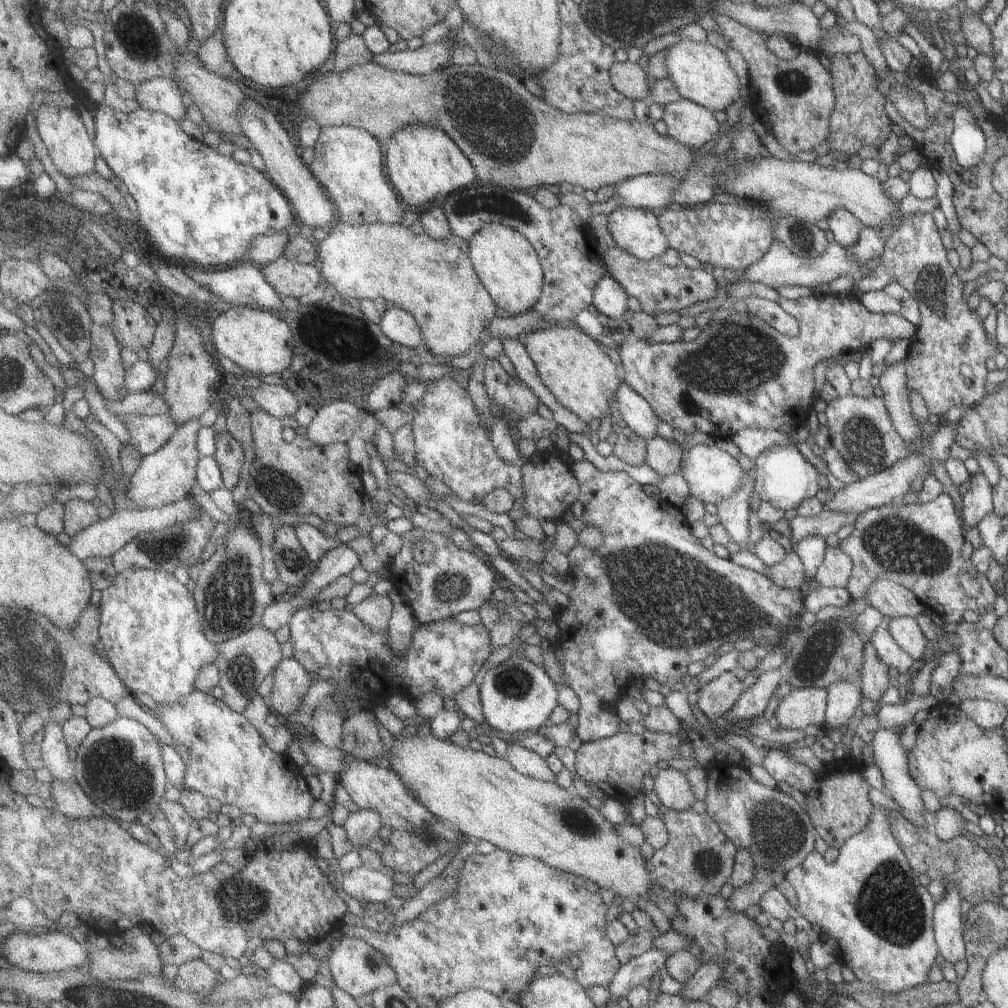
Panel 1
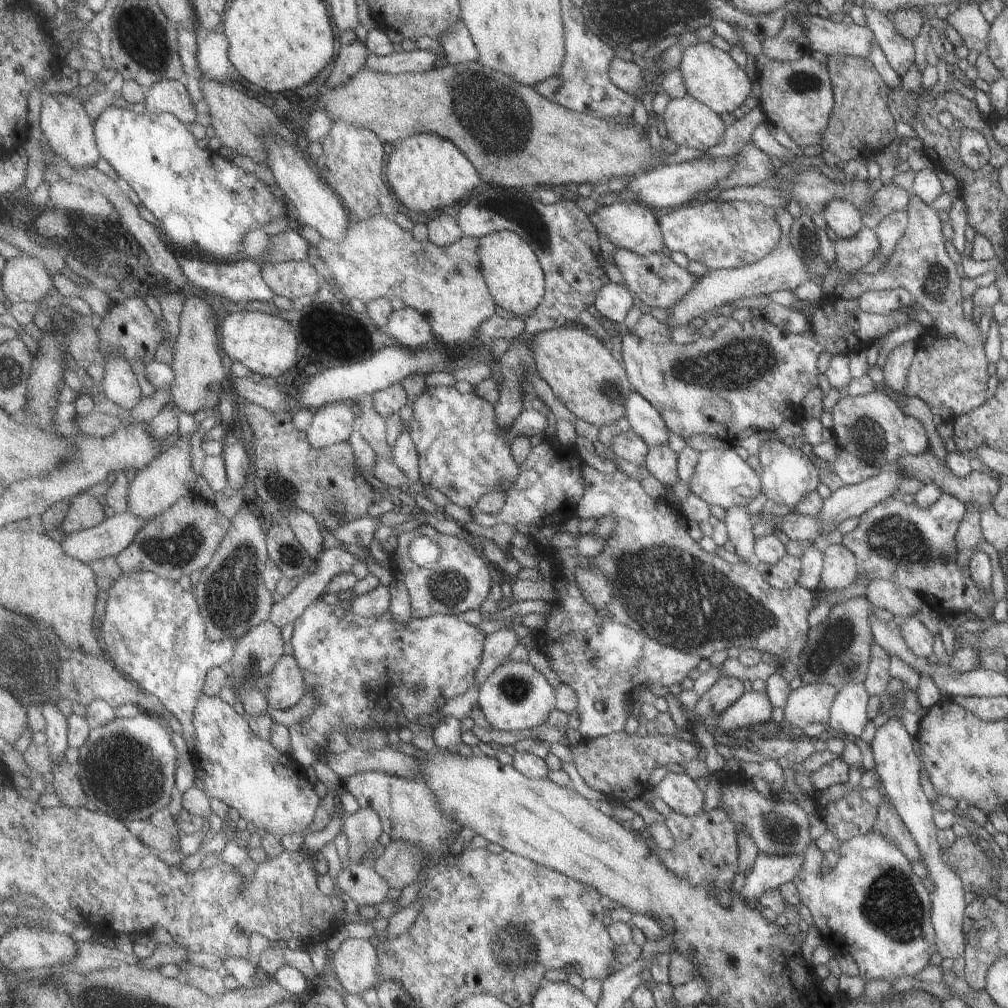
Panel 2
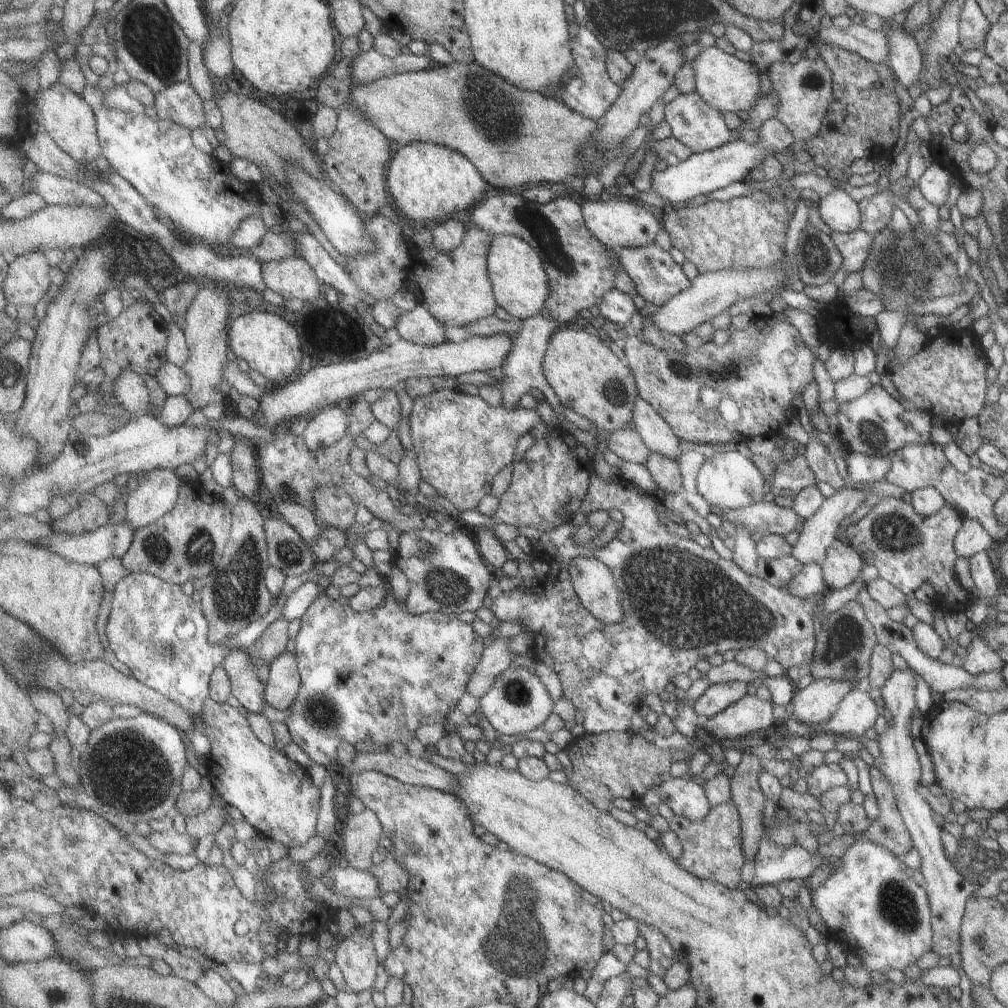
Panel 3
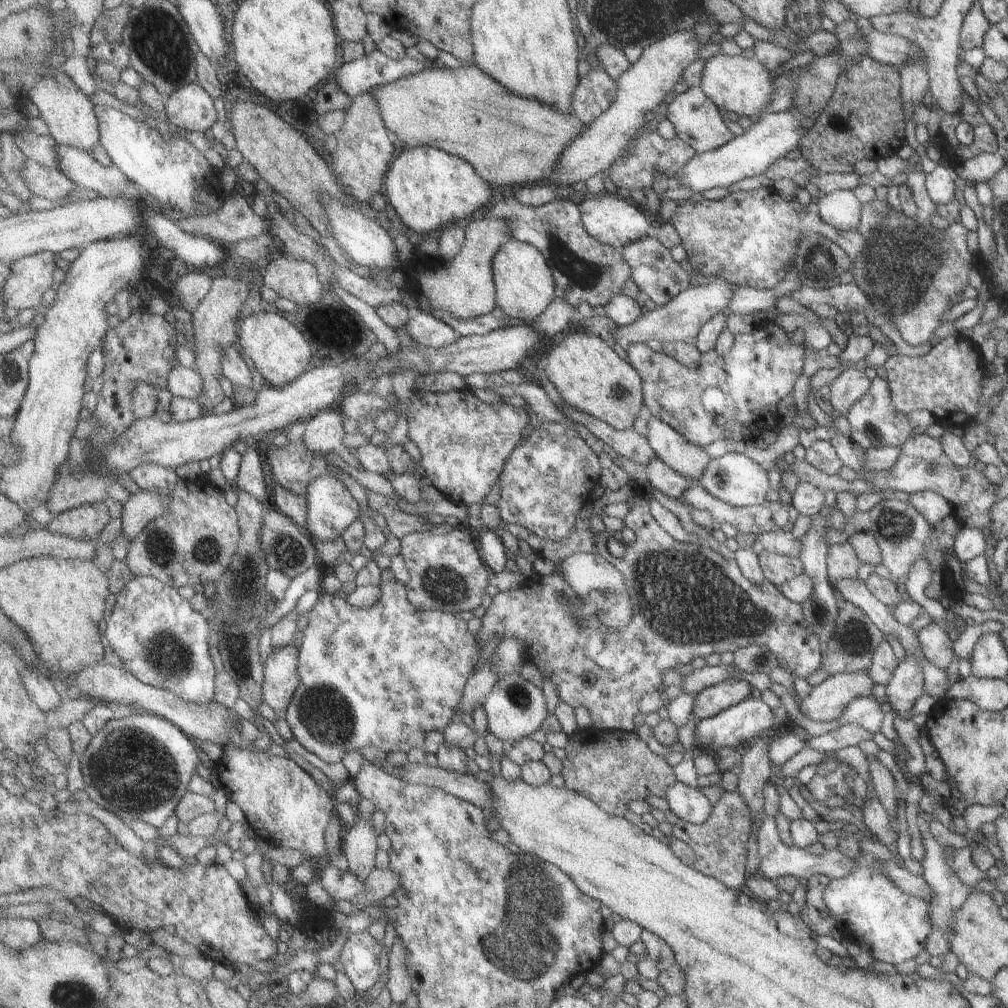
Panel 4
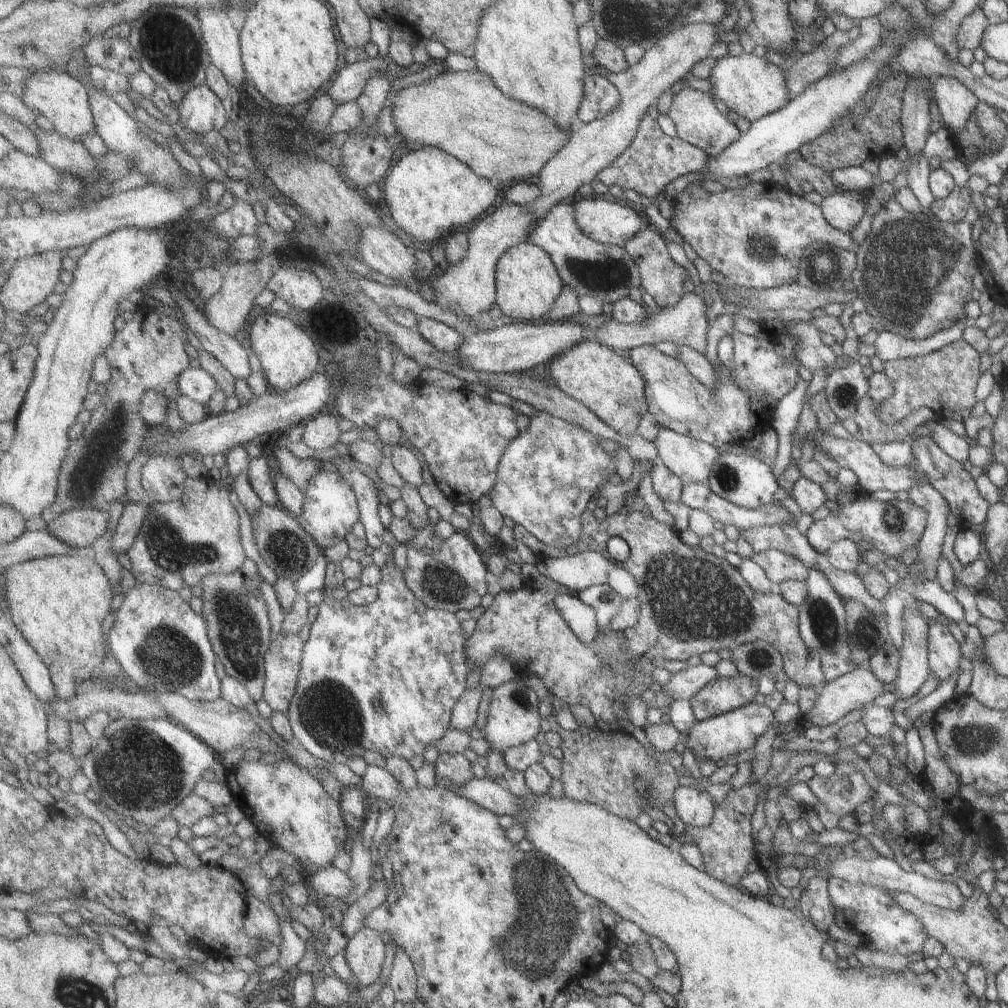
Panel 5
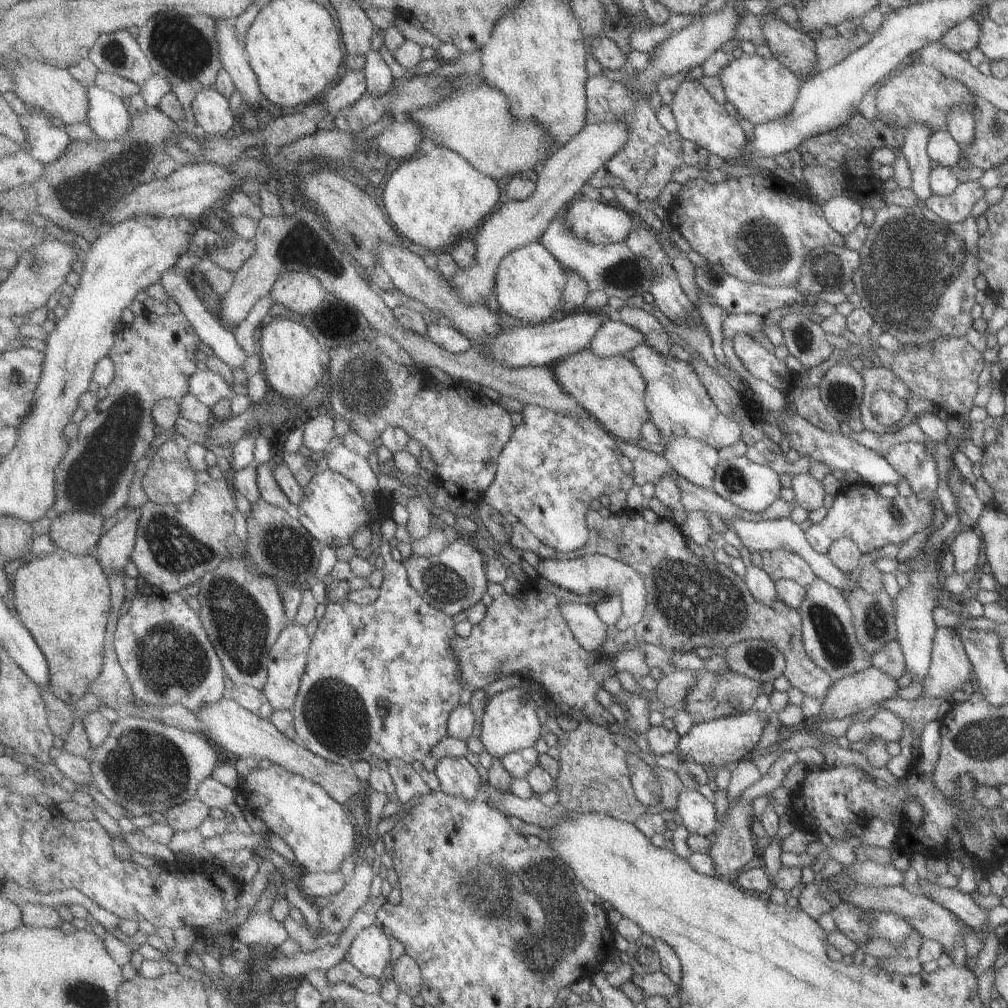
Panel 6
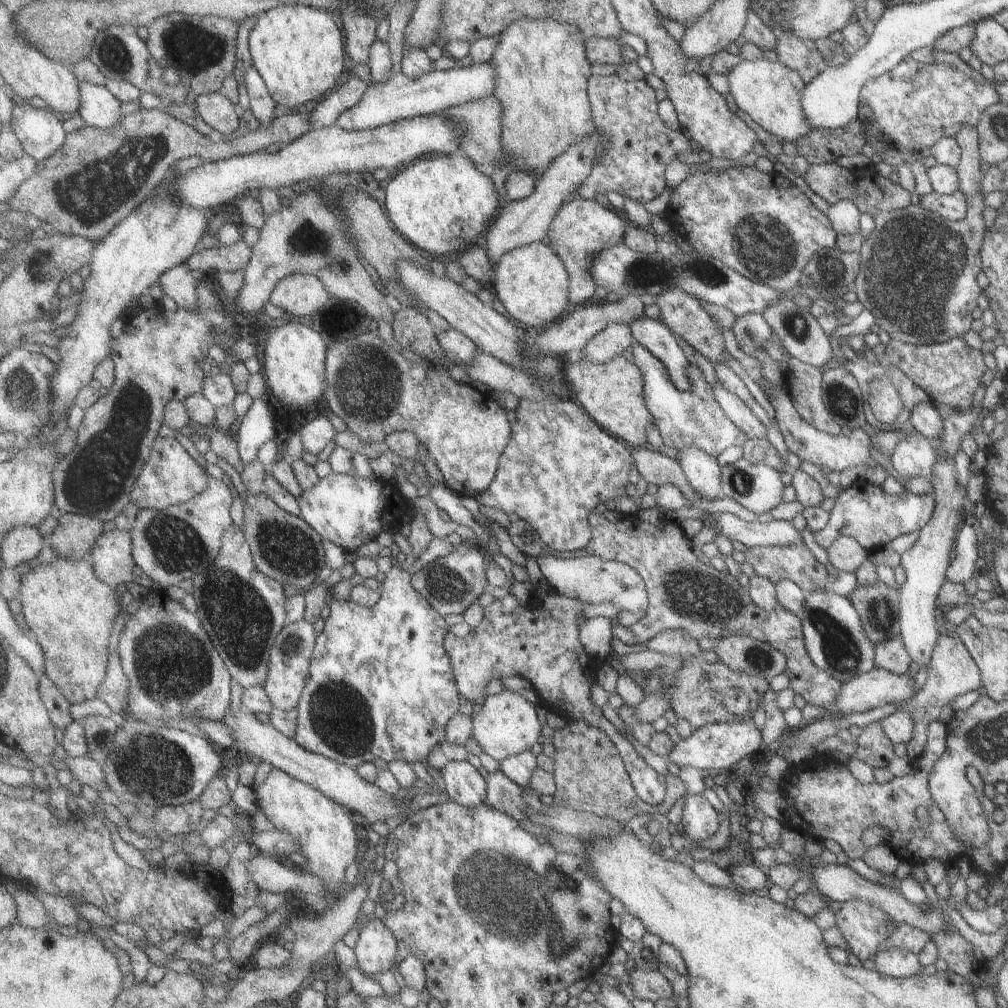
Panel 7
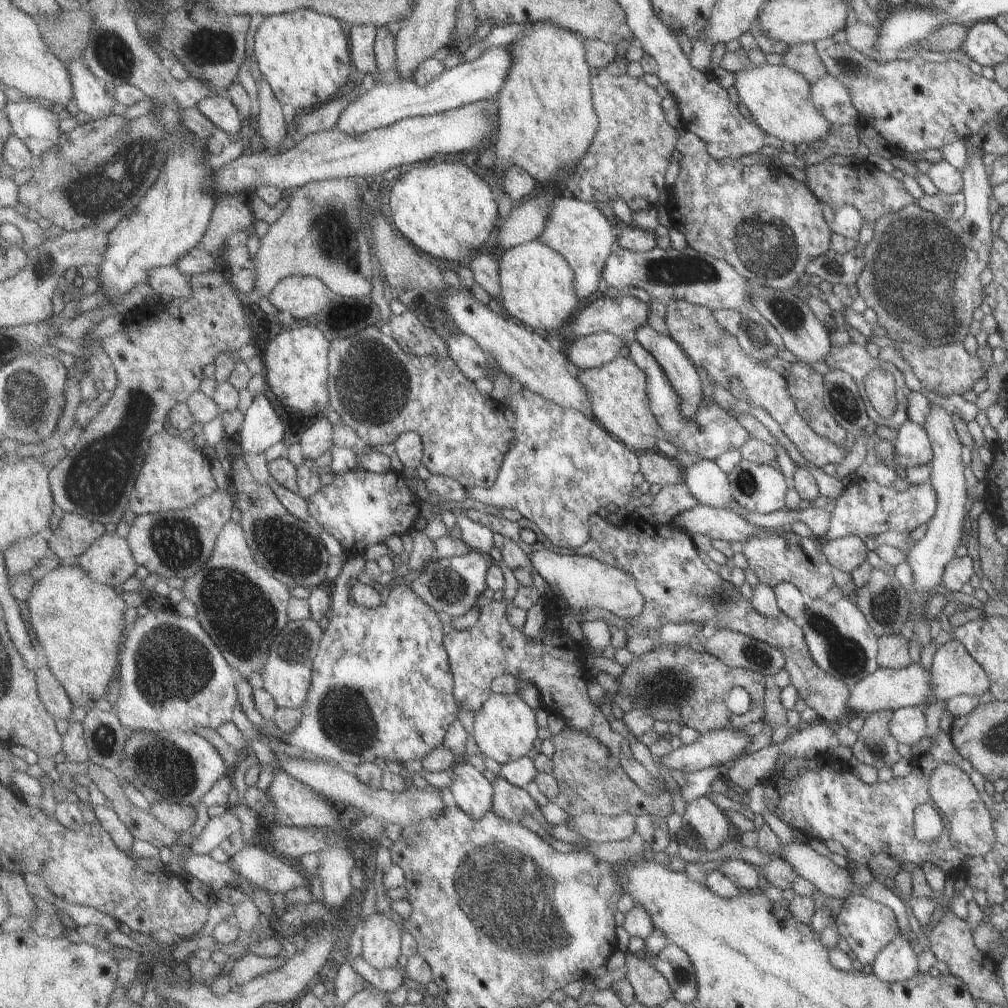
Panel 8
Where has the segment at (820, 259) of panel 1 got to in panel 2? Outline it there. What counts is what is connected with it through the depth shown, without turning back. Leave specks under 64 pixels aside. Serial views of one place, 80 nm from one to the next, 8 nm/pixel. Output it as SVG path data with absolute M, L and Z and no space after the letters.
M782 238L780 245L774 252L762 258L759 262L736 269L709 270L706 275L699 277L696 287L686 297L668 308L667 311L670 313L668 325L671 329L691 325L695 318L699 318L708 312L715 314L714 311L721 306L725 306L725 304L736 304L741 299L761 296L761 294L773 294L778 290L791 291L805 282L815 283L815 280L821 280L821 278L823 277L811 275L804 268L798 254L792 249L790 240Z

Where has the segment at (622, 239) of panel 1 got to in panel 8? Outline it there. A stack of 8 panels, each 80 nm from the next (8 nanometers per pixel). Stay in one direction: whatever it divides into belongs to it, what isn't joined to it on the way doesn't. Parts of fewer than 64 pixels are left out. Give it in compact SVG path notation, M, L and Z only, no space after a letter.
M564 193L552 204L552 212L539 239L569 261L576 271L577 294L581 298L587 298L597 292L597 284L601 282L606 262L615 249L619 234L615 232L613 222L603 214L597 204Z

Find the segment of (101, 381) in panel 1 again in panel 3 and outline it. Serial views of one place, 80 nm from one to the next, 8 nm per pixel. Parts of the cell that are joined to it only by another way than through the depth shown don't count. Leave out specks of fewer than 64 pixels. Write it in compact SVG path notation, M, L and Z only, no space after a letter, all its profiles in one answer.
M126 369L114 383L114 393L127 412L135 417L147 414L152 398L146 380L135 371Z

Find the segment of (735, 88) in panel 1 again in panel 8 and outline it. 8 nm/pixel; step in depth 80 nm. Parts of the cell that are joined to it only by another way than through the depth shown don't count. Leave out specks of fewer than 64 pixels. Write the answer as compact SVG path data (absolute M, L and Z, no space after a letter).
M750 64L745 70L735 73L735 88L739 100L751 112L755 122L768 134L776 136L781 141L790 142L792 145L804 144L811 145L812 142L822 139L828 135L830 122L819 114L819 111L810 103L809 83L804 75L791 70L784 64L766 64L756 67Z

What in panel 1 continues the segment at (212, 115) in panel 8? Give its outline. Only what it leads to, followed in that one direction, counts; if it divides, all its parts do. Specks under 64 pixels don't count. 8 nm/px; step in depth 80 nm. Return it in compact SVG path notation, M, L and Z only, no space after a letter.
M155 77L139 85L136 96L140 108L157 111L181 120L187 116L184 91L171 77Z

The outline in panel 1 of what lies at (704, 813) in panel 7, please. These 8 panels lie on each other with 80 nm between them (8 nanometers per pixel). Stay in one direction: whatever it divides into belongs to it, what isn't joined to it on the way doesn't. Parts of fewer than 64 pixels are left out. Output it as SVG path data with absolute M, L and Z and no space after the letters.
M673 767L661 770L655 776L653 789L665 806L665 810L689 811L697 802L697 796L693 794L689 778Z

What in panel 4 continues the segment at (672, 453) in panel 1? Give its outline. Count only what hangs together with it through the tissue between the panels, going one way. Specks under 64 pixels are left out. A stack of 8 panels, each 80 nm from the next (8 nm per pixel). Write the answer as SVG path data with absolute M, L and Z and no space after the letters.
M655 456L649 464L646 465L646 472L652 487L671 498L679 498L688 490L689 480L687 476L675 472L669 464L666 464Z

